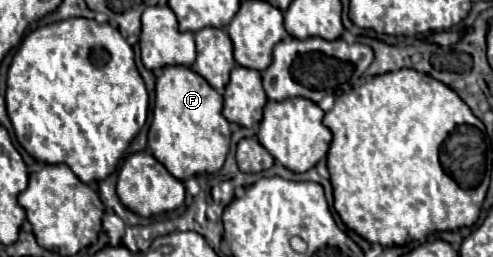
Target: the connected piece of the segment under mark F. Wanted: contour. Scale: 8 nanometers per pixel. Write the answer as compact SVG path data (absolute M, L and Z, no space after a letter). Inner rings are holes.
M166 66L156 78L154 116L148 130L148 148L166 170L186 180L196 174L218 172L230 146L230 124L222 116L222 96L192 68Z

